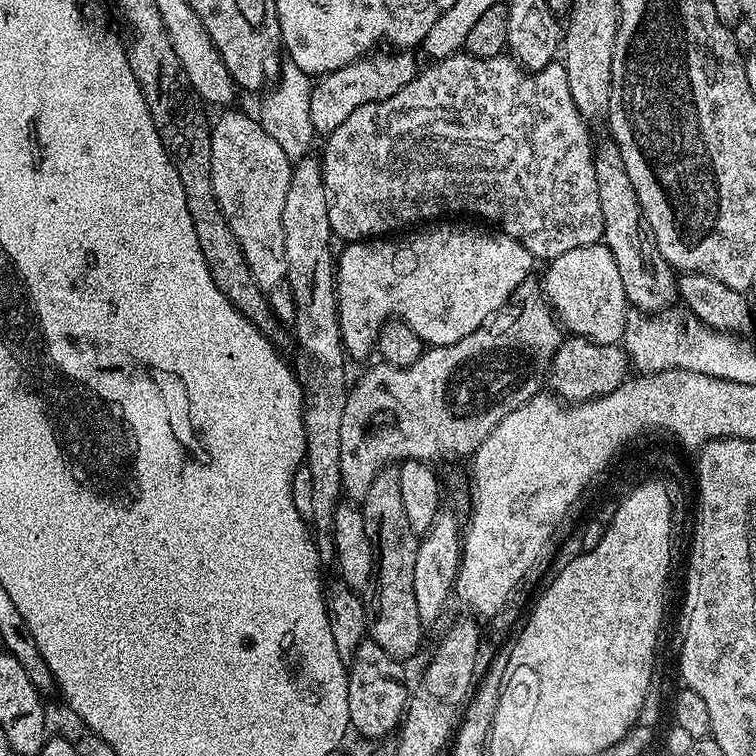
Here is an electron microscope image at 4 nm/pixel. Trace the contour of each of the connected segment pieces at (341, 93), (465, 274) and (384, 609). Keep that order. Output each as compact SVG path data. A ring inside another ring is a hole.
M380 50L342 66L342 70L334 70L319 77L313 83L310 102L310 122L313 129L321 134L338 130L338 126L342 126L342 122L346 122L346 118L350 118L350 114L358 110L358 106L383 102L398 94L398 90L402 90L402 86L406 86L418 74L416 60L412 55L408 50Z
M436 222L431 226L421 227L419 230L412 230L405 240L396 240L400 238L373 238L371 240L357 240L348 242L343 245L344 249L339 249L338 259L334 264L336 273L336 302L340 311L340 339L342 347L349 357L352 356L356 360L364 360L368 355L373 355L376 340L380 336L382 326L390 318L399 318L410 326L410 330L414 330L414 334L418 334L418 338L427 342L432 346L443 346L446 344L457 344L462 338L466 338L474 330L478 330L478 326L482 326L487 320L492 319L505 304L511 301L512 296L518 290L518 286L522 286L525 280L533 275L532 264L534 258L530 254L530 250L526 250L526 246L522 246L514 238L510 238L506 233L499 230L489 230L484 228L471 228L471 223L460 222L464 224L448 224L452 222Z
M381 467L362 501L362 511L366 534L376 559L376 597L370 600L372 613L368 636L378 646L382 646L384 653L393 660L405 662L419 650L426 625L418 618L418 602L414 599L414 558L418 554L420 540L417 532L410 530L410 522L406 519L402 489L398 486L398 471L395 467Z

